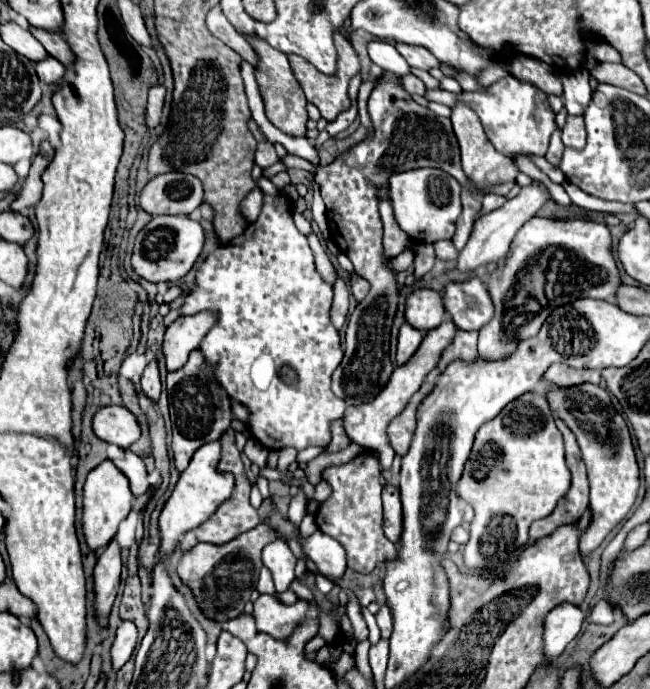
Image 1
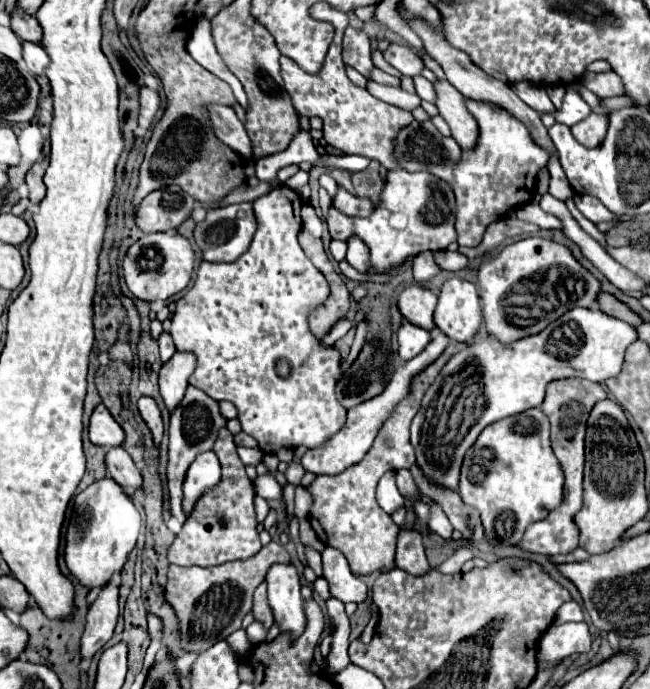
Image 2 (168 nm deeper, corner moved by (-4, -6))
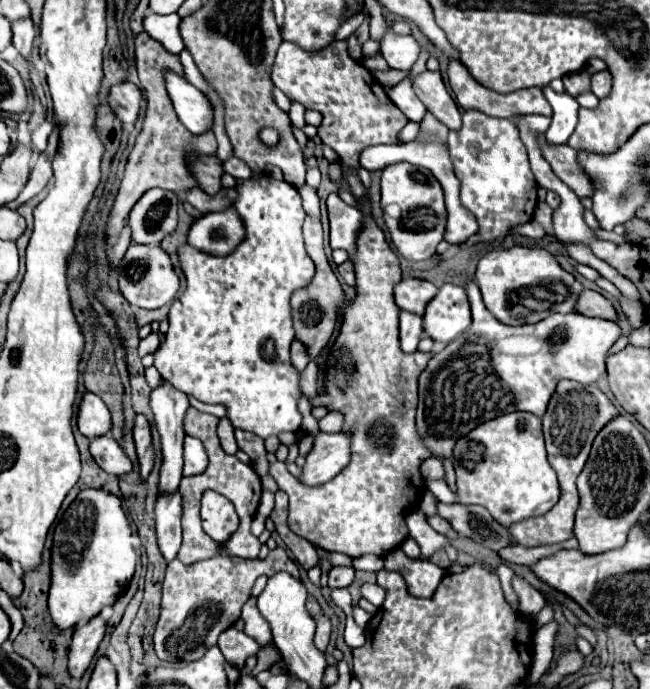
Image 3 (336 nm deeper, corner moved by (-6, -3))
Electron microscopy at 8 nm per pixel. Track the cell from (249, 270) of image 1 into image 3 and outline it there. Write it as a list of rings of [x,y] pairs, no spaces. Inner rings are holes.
[[[262,175],[258,181],[246,179],[238,185],[238,199],[234,201],[234,207],[246,225],[246,239],[236,251],[226,257],[212,257],[192,249],[190,245],[178,249],[188,285],[170,307],[166,343],[162,343],[156,351],[154,367],[186,395],[196,397],[202,403],[226,405],[228,419],[236,429],[268,439],[284,431],[296,433],[302,425],[302,413],[298,411],[298,401],[304,395],[300,389],[302,373],[290,361],[290,345],[296,339],[290,297],[296,289],[310,285],[316,269],[304,249],[302,223],[306,213],[296,187],[268,175]]]

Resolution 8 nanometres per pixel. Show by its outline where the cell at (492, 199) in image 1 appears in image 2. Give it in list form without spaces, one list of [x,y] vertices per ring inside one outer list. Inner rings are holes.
[[[448,250],[436,252],[436,254],[434,254],[434,260],[436,260],[436,264],[440,264],[442,270],[454,270],[454,272],[466,268],[466,264],[468,264],[468,258],[466,258],[466,256],[450,254]]]

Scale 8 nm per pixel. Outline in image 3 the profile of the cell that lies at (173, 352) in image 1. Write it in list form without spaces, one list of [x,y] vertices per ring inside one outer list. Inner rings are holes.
[[[162,381],[150,395],[150,407],[154,411],[154,417],[156,417],[156,427],[160,431],[160,437],[162,437],[162,469],[160,469],[160,483],[158,483],[158,491],[176,491],[178,489],[178,483],[182,479],[182,445],[184,445],[184,437],[186,437],[186,431],[184,431],[184,417],[186,417],[186,411],[190,409],[190,401],[188,401],[188,395],[182,393],[180,389],[176,389],[170,381]]]

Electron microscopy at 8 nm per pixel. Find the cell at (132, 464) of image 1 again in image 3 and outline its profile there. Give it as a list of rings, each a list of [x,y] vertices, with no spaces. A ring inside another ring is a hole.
[[[104,435],[90,441],[90,453],[100,465],[102,471],[114,473],[114,475],[128,475],[132,471],[132,463],[128,455],[122,451],[122,447],[114,441],[114,437]]]

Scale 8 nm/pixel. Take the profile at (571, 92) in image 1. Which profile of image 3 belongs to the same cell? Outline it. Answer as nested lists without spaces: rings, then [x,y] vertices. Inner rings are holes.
[[[550,87],[542,89],[554,115],[552,115],[552,125],[546,131],[548,143],[566,143],[568,137],[572,135],[572,129],[578,123],[578,101],[568,95],[568,93],[554,93]]]

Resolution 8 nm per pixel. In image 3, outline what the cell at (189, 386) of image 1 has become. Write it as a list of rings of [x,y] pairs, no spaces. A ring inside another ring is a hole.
[[[162,493],[156,501],[156,535],[166,561],[172,561],[182,543],[182,499],[180,493]]]

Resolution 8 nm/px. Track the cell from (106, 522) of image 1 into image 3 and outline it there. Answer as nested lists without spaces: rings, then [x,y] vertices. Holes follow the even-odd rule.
[[[104,489],[80,491],[54,529],[52,585],[48,593],[52,623],[58,629],[68,629],[98,615],[126,589],[134,567],[136,551],[132,547],[132,527],[120,497]]]

